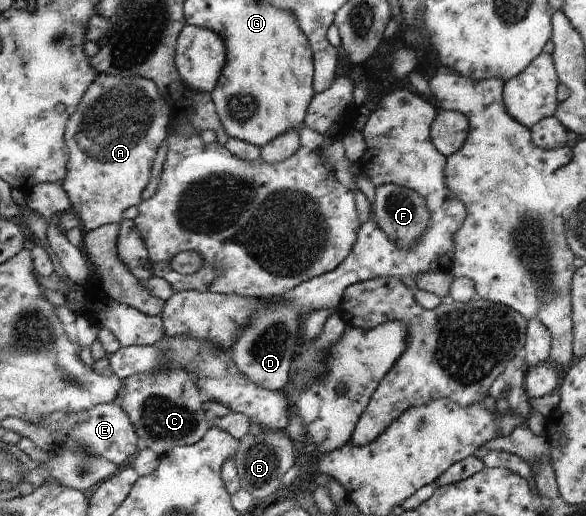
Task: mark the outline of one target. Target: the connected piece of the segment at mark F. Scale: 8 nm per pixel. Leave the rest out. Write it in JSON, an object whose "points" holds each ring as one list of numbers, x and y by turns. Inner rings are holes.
{"points":[[376,183,376,197,374,203,371,204,373,216,372,218,380,225,380,229,398,243,400,249,410,249,414,245,414,241,426,231,424,227,430,225,430,211,424,203,424,199,406,187,400,187,395,184,385,185]]}

